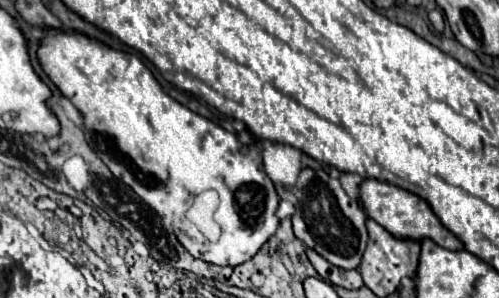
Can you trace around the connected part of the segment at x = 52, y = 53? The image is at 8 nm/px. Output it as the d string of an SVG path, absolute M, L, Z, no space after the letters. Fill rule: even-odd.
M45 27L45 37L39 43L37 59L57 89L81 111L83 133L89 147L117 179L129 185L161 217L163 227L175 233L181 245L193 257L215 265L241 265L249 261L277 231L279 219L275 211L279 207L279 195L261 165L261 151L257 147L253 151L253 145L243 145L237 135L225 131L223 127L193 113L169 97L137 55L113 49L77 31ZM195 187L205 187L205 191L219 191L221 203L215 211L215 223L219 225L217 235L207 237L195 223L189 223L185 217L193 205L191 199L195 193L201 193Z

